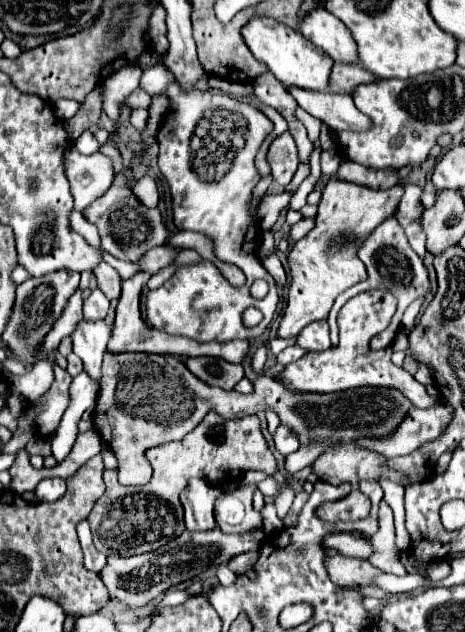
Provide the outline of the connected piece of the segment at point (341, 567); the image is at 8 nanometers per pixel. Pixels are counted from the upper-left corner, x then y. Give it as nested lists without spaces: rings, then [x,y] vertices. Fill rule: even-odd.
[[[325,548],[325,568],[335,586],[371,584],[371,578],[381,574],[381,570],[377,570],[371,562],[363,562],[359,558],[345,558],[333,548]]]

